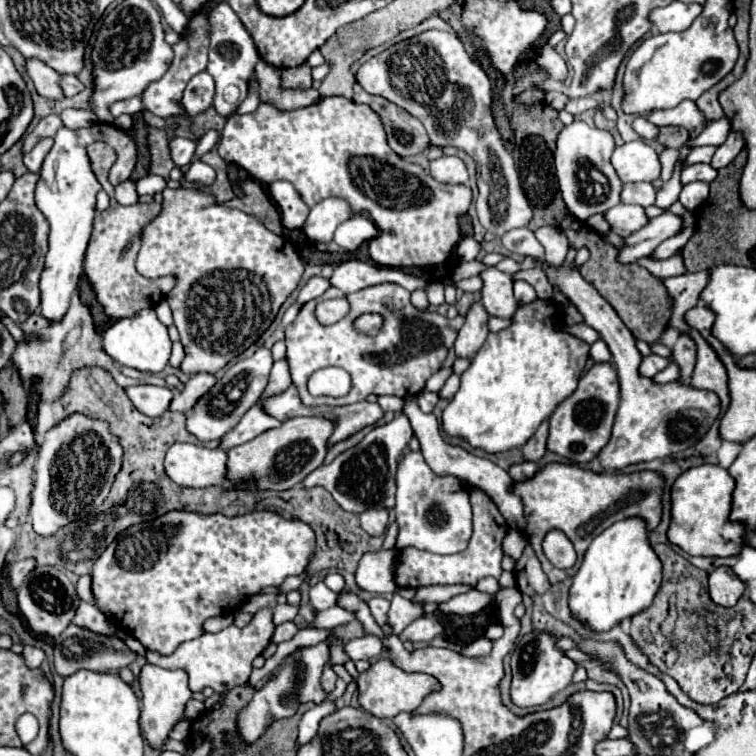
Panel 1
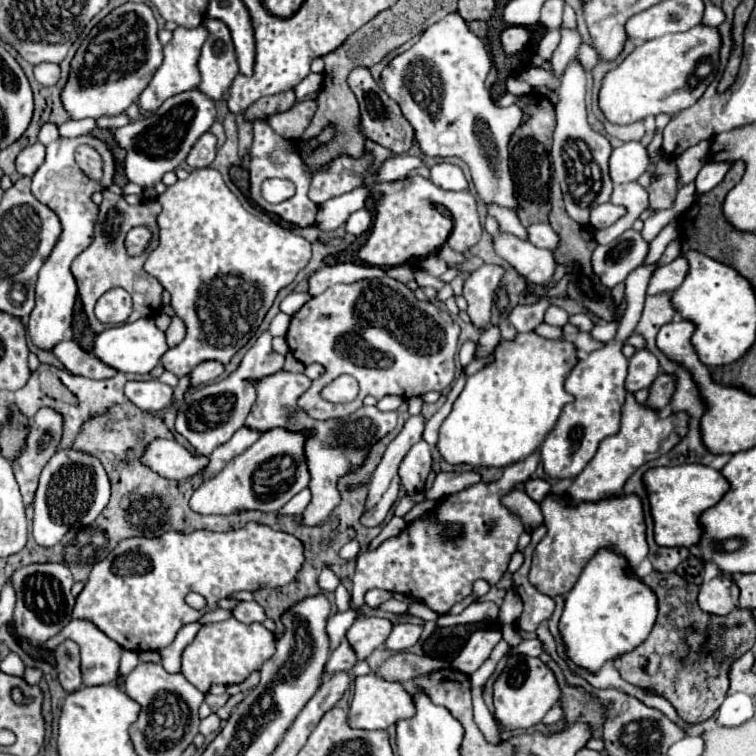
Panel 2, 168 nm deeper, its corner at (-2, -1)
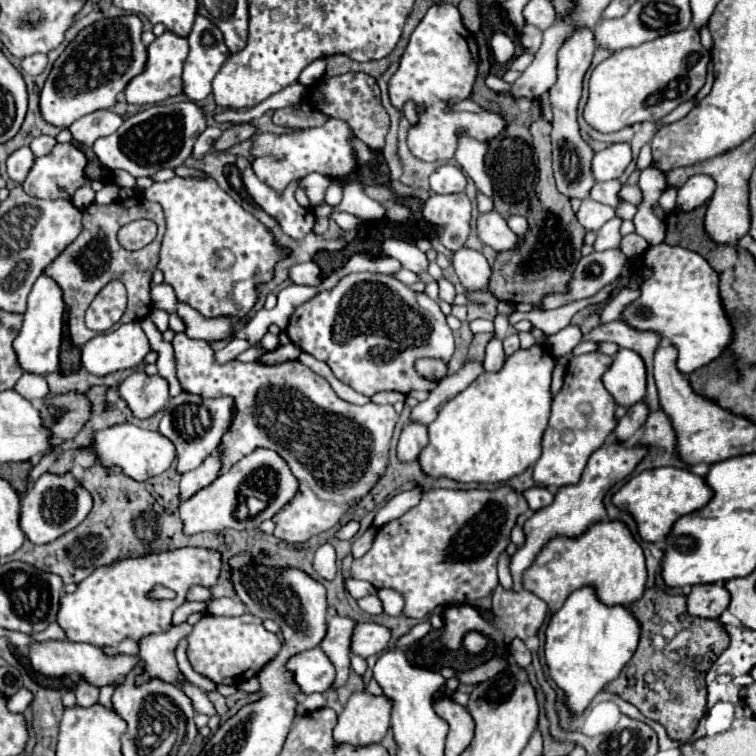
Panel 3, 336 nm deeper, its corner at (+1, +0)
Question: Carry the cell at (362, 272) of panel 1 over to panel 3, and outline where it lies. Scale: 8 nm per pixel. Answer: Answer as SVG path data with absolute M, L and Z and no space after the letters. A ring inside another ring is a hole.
M312 261L310 263L298 263L298 265L292 265L288 269L288 277L298 285L318 285L320 283L318 275L320 275L320 269Z

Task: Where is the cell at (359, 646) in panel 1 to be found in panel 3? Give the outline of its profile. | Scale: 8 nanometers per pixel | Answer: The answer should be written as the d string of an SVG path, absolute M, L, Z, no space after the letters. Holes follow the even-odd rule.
M320 647L296 653L288 659L288 671L304 695L324 693L334 685L334 665L322 653Z

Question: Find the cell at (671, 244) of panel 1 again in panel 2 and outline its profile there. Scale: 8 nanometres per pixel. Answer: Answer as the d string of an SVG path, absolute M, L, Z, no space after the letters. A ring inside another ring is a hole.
M655 262L643 264L627 276L627 280L625 280L627 308L625 308L625 314L623 314L623 320L619 324L615 338L609 344L605 344L603 348L591 352L585 360L579 360L577 366L567 376L565 390L575 396L575 402L567 404L563 408L555 428L547 434L545 442L541 444L541 458L543 458L545 472L549 476L575 478L589 464L589 460L595 456L599 442L619 430L621 406L623 406L625 396L627 396L627 390L623 386L623 378L627 376L627 358L623 356L621 350L625 346L625 340L633 334L633 330L641 318L647 284L649 284L649 278L653 276L655 270L657 270Z

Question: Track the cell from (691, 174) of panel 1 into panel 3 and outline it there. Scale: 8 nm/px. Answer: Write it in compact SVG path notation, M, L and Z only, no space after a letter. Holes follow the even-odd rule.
M632 233L632 235L626 235L622 237L622 245L620 245L620 251L628 257L628 259L634 259L634 257L640 257L648 247L644 245L642 237Z

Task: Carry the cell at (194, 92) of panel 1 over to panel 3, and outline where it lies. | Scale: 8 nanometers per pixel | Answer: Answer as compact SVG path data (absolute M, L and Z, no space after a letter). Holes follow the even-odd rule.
M190 101L172 105L154 105L140 109L128 117L118 131L108 137L100 137L92 151L108 169L124 169L134 177L148 177L164 167L178 167L192 155L192 145L206 129L206 117L202 109Z

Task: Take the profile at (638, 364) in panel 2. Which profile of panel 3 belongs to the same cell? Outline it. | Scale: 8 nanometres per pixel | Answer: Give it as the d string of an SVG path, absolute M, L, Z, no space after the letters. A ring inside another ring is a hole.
M620 349L612 365L602 375L602 383L614 397L616 405L632 407L646 395L646 367L638 353Z

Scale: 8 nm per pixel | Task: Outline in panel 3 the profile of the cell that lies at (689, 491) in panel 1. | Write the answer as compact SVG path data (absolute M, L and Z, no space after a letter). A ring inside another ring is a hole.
M660 467L660 469L648 469L636 477L632 477L628 483L624 483L614 495L612 503L618 509L624 509L630 513L638 525L638 535L644 541L660 543L670 533L676 517L684 513L692 513L696 509L702 509L712 499L712 489L704 485L704 477L694 475L686 469L676 467Z

